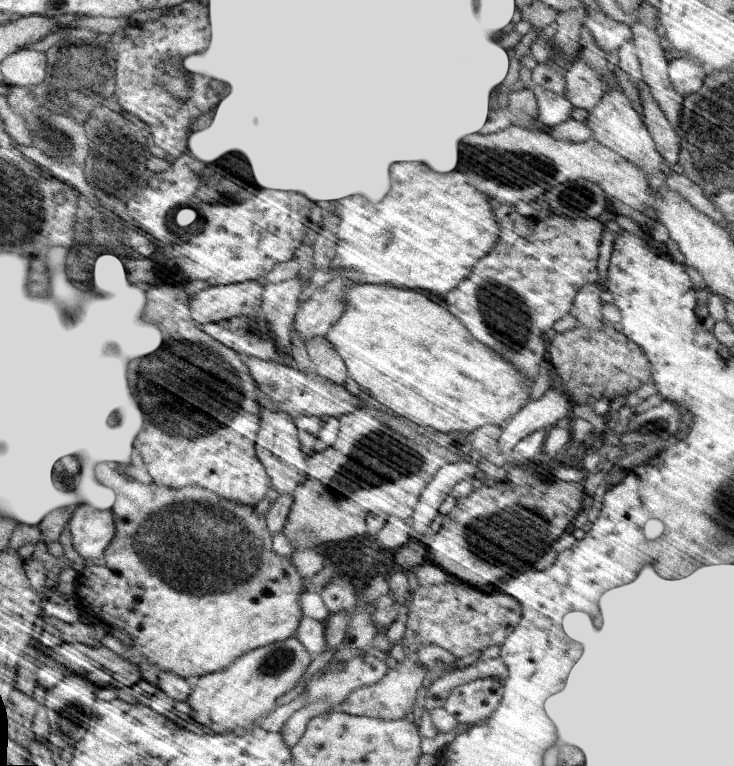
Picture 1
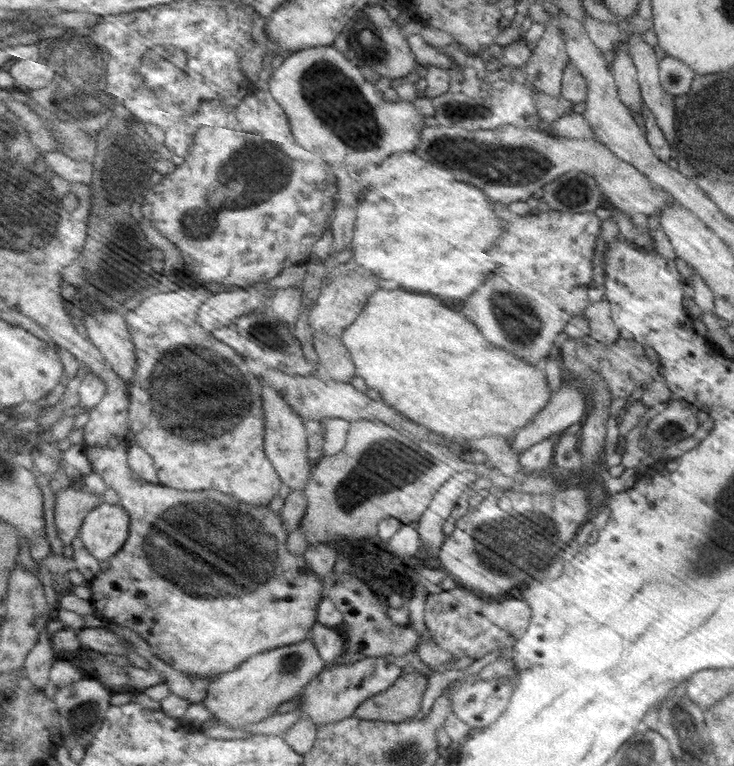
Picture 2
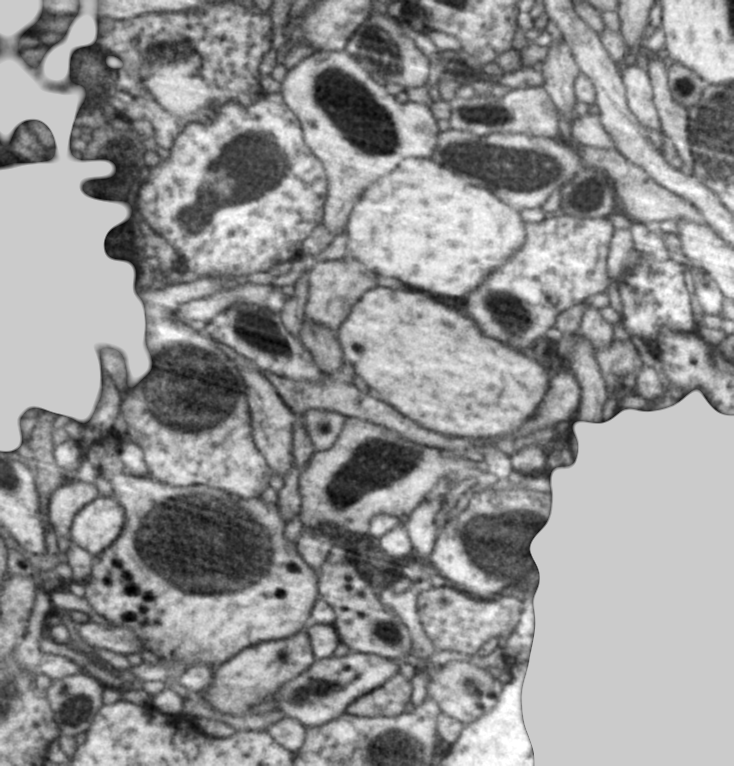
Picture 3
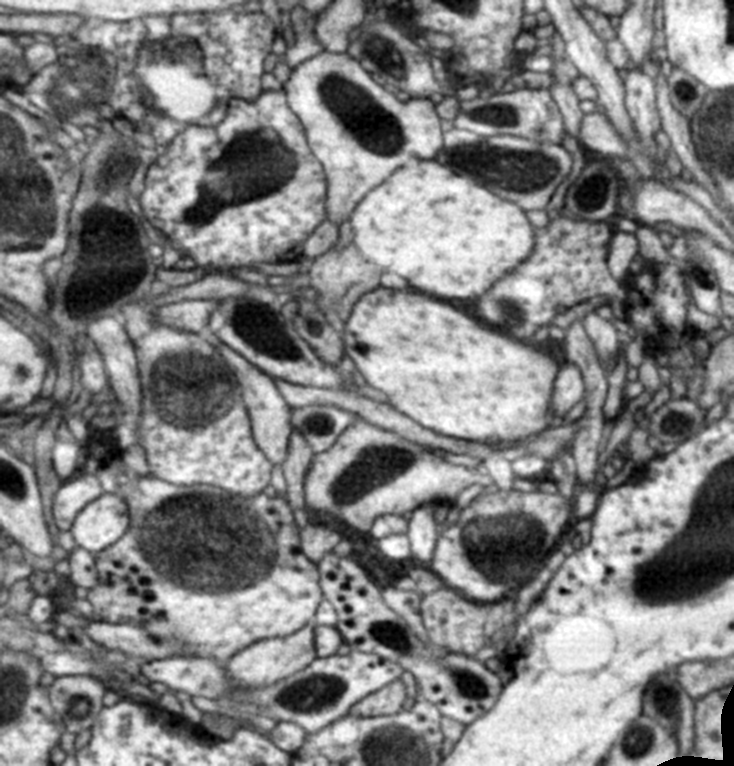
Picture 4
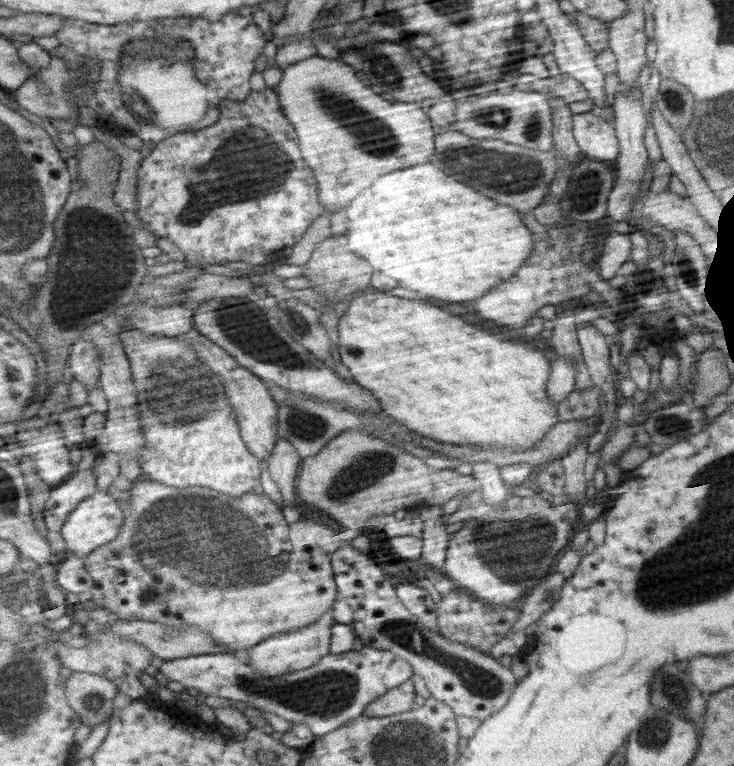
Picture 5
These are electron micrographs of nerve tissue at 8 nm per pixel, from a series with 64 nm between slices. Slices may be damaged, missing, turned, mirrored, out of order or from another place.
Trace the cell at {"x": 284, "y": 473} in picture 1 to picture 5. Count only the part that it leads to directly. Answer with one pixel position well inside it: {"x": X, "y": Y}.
{"x": 258, "y": 411}

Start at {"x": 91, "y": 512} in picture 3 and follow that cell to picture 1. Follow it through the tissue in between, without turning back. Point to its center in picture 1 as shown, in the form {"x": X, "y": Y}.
{"x": 94, "y": 529}

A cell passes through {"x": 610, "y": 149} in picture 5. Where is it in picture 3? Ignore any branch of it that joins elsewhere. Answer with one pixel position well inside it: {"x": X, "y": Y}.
{"x": 586, "y": 130}

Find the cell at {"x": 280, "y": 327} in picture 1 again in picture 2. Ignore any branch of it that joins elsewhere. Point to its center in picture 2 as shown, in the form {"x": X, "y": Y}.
{"x": 289, "y": 306}

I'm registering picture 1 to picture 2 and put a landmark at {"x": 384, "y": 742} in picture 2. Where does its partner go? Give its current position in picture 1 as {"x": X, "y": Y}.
{"x": 374, "y": 738}

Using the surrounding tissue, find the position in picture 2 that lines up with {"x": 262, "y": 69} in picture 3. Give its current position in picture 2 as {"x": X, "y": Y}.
{"x": 252, "y": 65}

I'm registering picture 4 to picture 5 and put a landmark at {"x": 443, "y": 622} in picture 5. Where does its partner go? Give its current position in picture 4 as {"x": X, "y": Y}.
{"x": 431, "y": 624}

